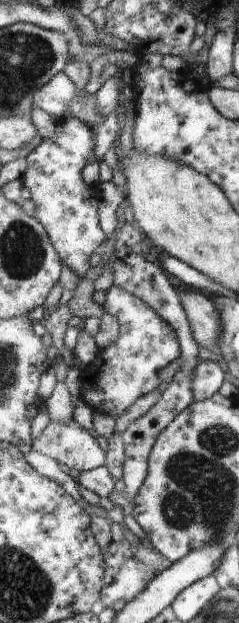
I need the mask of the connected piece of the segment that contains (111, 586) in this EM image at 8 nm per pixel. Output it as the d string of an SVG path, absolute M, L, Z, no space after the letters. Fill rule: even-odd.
M125 539L122 543L112 543L108 547L108 551L105 553L108 560L108 573L105 576L104 589L101 595L101 602L104 607L116 607L120 601L125 601L126 604L134 599L138 599L146 587L160 575L164 573L168 567L168 561L164 554L156 547L150 549L146 547L144 543L134 543L134 541L128 541Z

